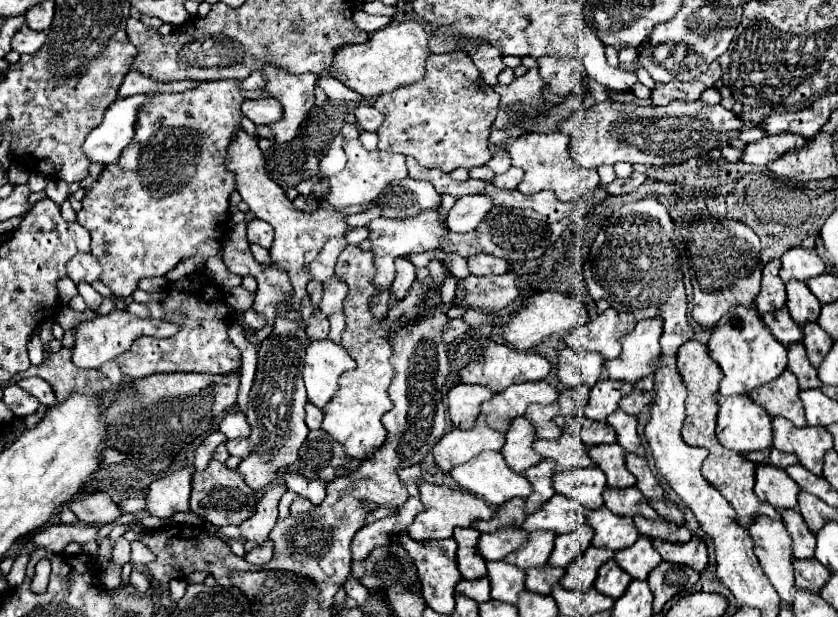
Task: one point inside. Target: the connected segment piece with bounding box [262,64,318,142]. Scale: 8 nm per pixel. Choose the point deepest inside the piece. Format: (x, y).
(295, 91)

